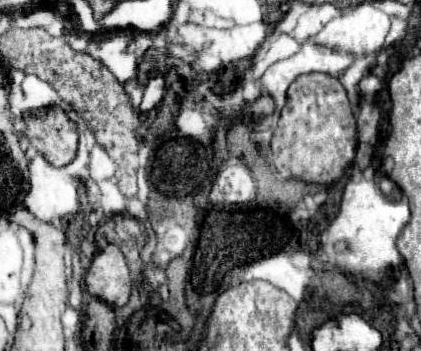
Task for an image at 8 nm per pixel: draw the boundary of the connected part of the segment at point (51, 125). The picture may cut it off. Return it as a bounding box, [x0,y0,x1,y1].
[26,108,78,166]

